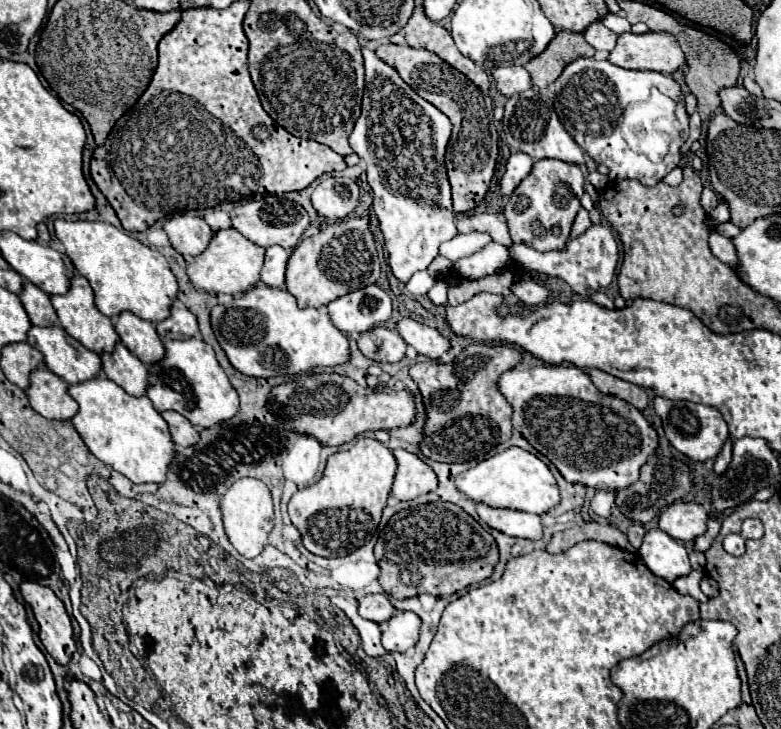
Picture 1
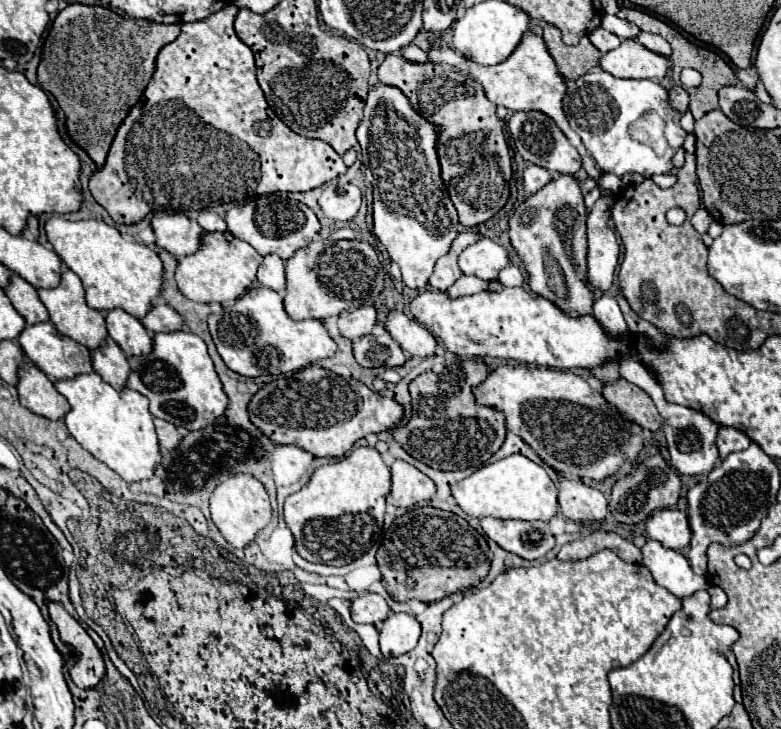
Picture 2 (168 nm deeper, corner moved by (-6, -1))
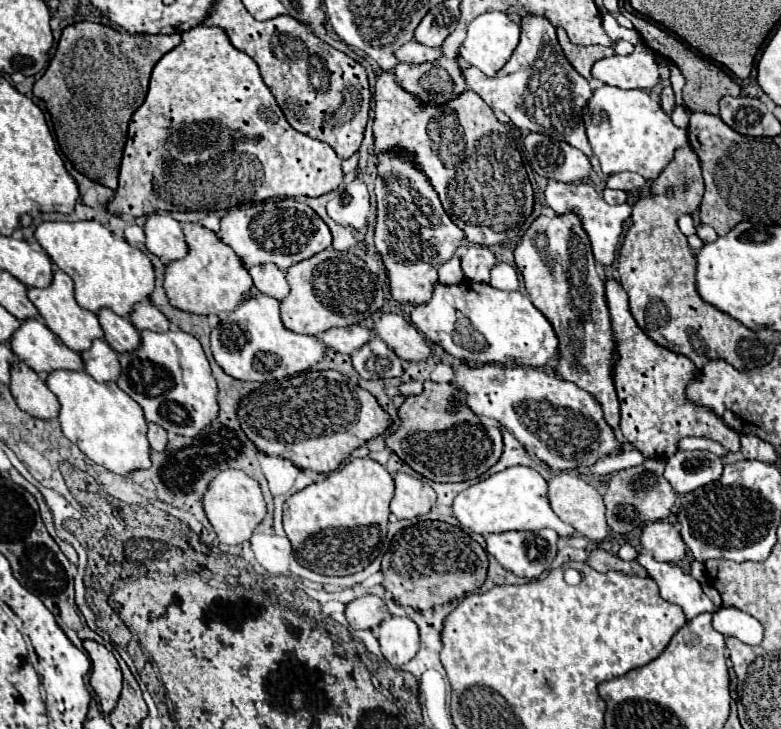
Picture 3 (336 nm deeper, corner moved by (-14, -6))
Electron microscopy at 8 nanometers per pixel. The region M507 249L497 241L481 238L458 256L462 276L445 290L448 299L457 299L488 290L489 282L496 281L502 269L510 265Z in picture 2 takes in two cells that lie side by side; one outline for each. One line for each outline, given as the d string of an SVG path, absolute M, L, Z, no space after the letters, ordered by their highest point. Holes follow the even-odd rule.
M481 238L472 243L458 256L462 274L488 282L496 281L500 271L509 267L509 261L507 249L489 238Z
M462 274L461 278L457 279L444 293L448 299L457 299L457 297L469 296L488 290L488 287L488 281L483 281L483 279L479 279L479 277Z

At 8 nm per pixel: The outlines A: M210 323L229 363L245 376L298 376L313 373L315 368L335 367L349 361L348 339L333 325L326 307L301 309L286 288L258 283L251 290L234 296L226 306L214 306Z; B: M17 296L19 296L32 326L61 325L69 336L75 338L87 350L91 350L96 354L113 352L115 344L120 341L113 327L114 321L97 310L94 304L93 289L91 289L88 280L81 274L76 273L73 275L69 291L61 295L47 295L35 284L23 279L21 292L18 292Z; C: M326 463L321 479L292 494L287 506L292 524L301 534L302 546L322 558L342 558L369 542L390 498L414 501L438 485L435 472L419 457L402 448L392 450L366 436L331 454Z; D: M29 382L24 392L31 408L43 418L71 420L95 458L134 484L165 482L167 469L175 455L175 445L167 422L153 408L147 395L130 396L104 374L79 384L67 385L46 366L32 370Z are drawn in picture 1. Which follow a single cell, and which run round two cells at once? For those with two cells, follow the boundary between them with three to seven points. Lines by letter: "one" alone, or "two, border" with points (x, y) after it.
A: one
B: two, border (50, 295), (50, 304), (56, 314), (57, 323)
C: two, border (392, 450), (392, 455), (396, 461), (396, 469), (389, 492), (391, 497)
D: two, border (68, 385), (66, 391), (78, 406), (78, 410), (71, 419)

